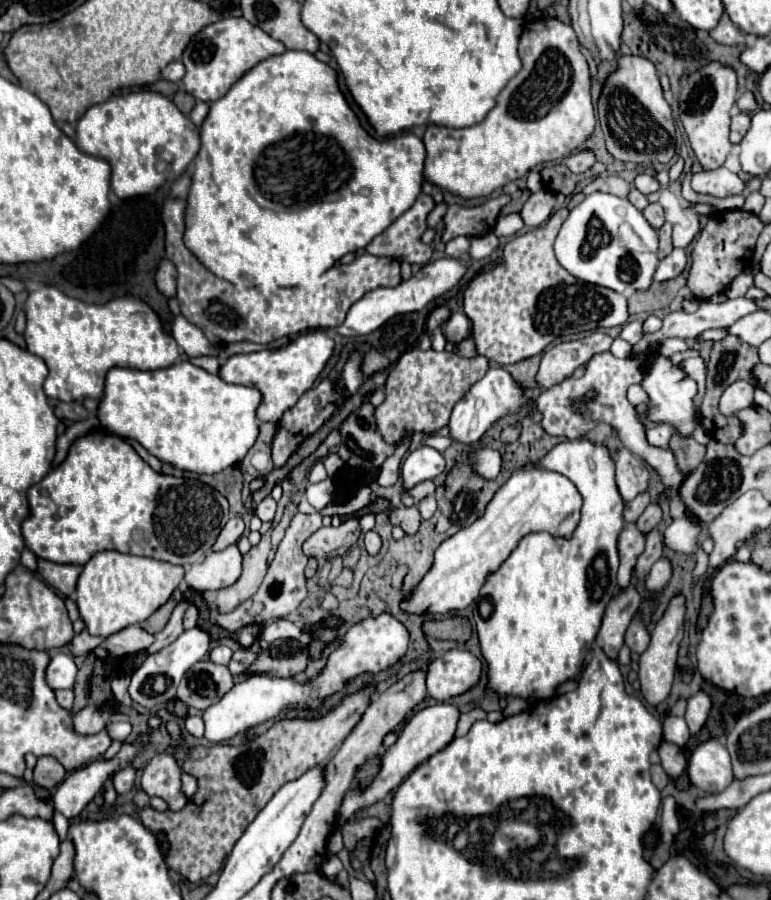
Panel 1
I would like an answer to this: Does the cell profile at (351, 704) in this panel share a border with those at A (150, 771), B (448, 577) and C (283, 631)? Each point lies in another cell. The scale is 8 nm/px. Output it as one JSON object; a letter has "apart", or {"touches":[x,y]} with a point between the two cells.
{"A":{"touches":[182,807]},"B":"apart","C":"apart"}

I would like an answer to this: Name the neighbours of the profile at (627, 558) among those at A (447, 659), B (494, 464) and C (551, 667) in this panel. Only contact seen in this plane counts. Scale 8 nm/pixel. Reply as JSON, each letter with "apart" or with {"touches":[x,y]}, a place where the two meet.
{"A":"apart","B":"apart","C":{"touches":[619,557]}}

